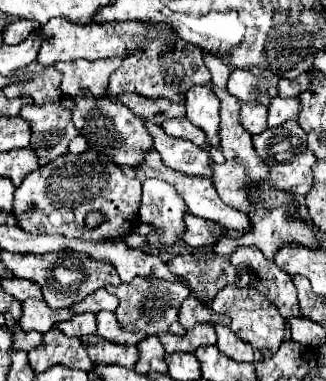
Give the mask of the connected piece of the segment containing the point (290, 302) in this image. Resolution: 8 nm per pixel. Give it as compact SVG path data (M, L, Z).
M239 246L229 256L229 260L231 260L231 264L245 266L251 270L249 286L259 290L261 294L265 294L279 308L279 314L285 320L301 318L297 290L291 282L291 276L285 274L273 260L267 260L253 246Z

